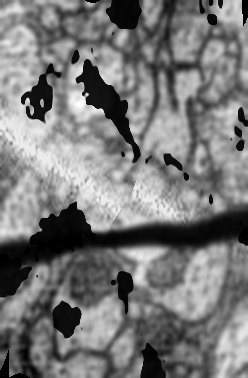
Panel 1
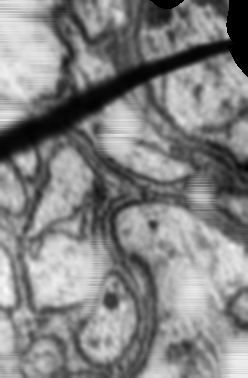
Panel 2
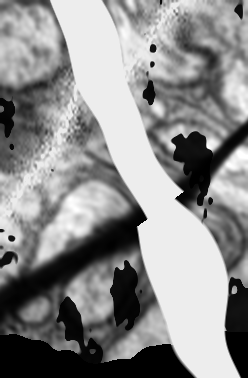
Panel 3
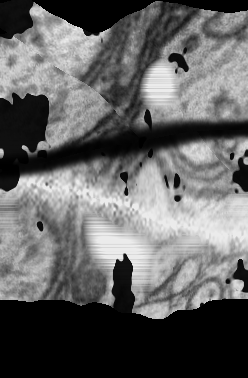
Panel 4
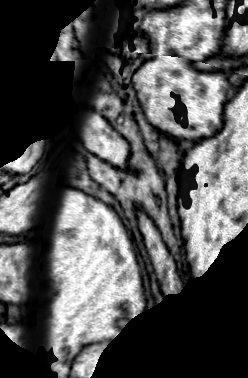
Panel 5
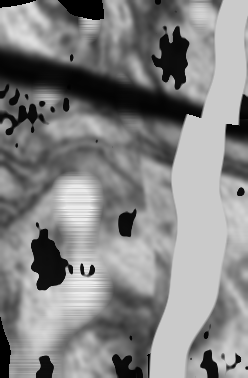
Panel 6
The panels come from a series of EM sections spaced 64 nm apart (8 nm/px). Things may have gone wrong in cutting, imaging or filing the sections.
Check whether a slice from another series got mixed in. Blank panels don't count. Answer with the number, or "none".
1

